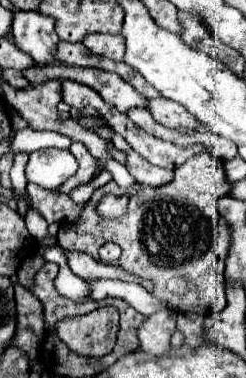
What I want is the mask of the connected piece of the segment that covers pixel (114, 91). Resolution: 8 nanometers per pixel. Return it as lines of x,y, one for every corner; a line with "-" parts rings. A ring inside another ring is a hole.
57,63
55,67
36,69
30,67
22,71
23,76
33,85
38,85
51,79
71,79
77,83
85,83
93,87
107,103
115,105
121,113
127,113
131,107
147,107
147,97
141,95
135,87
123,81
119,75
89,69
89,67
71,67

